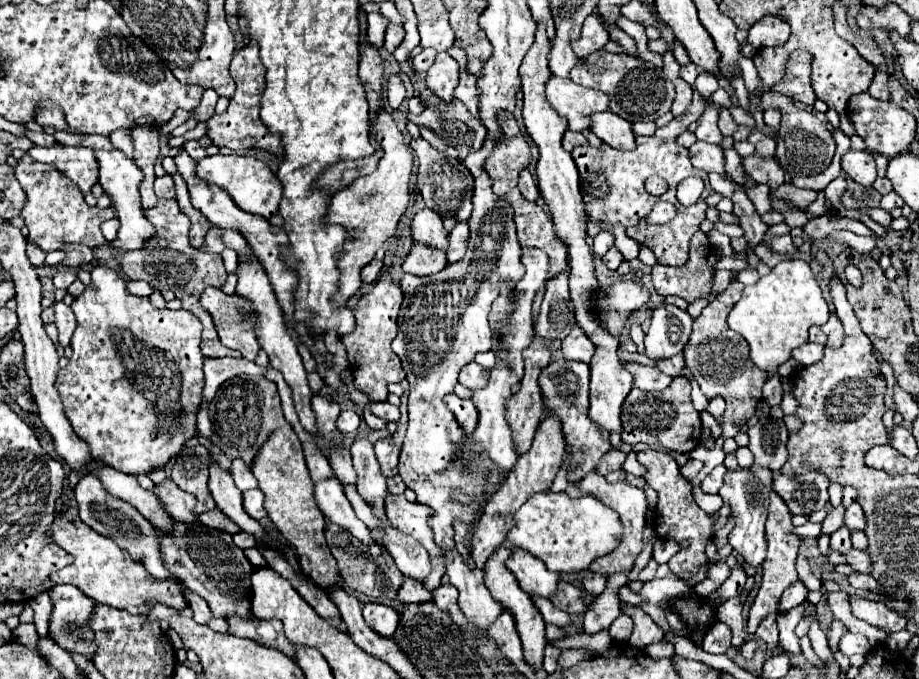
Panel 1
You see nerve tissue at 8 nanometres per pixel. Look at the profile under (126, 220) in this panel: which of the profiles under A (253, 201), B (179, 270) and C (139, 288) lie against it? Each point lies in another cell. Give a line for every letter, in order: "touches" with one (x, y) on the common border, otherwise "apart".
A: apart
B: touches (148, 239)
C: apart

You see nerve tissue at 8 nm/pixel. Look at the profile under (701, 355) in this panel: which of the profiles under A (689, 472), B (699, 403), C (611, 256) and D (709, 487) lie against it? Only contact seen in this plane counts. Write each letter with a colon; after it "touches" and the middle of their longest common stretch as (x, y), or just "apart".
A: touches (701, 468)
B: touches (697, 381)
C: apart
D: touches (710, 471)

